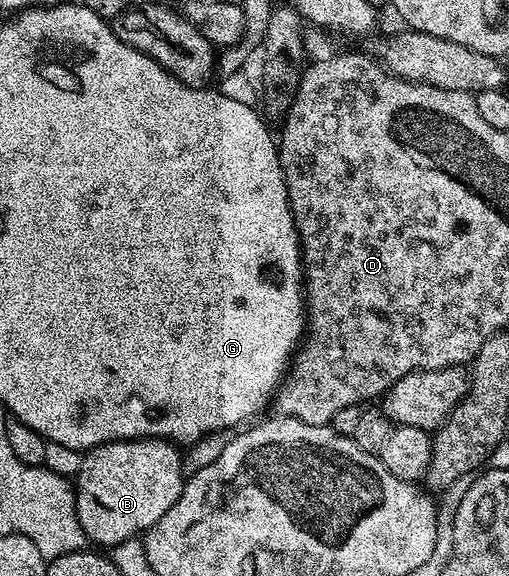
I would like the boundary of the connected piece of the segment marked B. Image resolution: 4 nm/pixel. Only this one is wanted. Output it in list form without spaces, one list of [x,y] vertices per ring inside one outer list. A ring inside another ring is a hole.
[[[133,438],[132,440],[124,440],[123,442],[106,442],[102,446],[95,446],[94,449],[85,451],[82,467],[78,470],[78,482],[76,478],[76,489],[74,491],[74,503],[76,504],[76,512],[80,520],[80,528],[85,532],[87,539],[91,543],[95,542],[95,547],[113,548],[125,544],[130,538],[138,538],[145,535],[146,531],[152,528],[152,524],[156,524],[156,520],[160,520],[160,516],[164,516],[164,512],[168,512],[168,508],[172,508],[172,504],[176,504],[182,495],[184,485],[184,475],[182,473],[183,451],[179,449],[175,443],[164,438]]]

